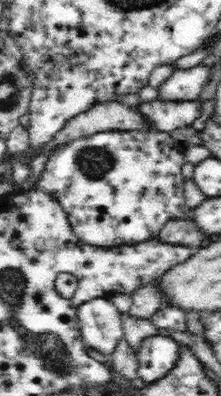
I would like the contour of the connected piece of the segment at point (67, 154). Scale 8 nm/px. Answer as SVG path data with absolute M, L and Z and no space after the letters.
M149 128L94 133L55 148L34 187L59 203L81 242L122 247L154 239L164 223L184 217L183 156L183 145L169 132Z

